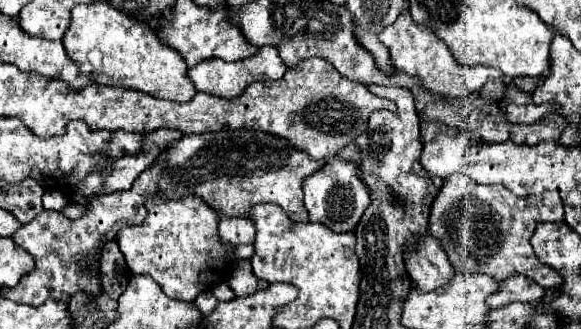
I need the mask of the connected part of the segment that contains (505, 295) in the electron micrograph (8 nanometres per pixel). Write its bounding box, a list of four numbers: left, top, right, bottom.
[487,274,545,308]

